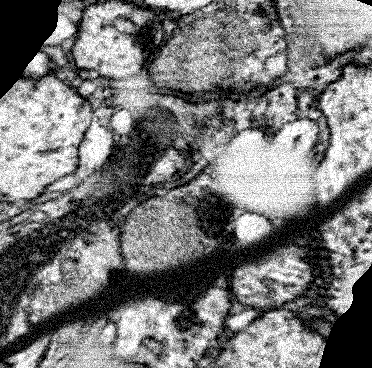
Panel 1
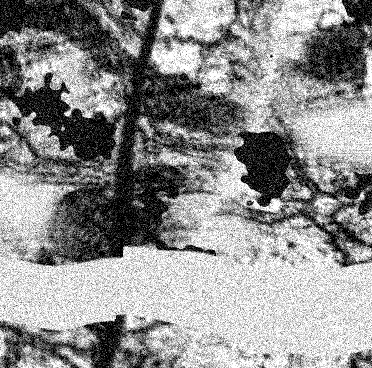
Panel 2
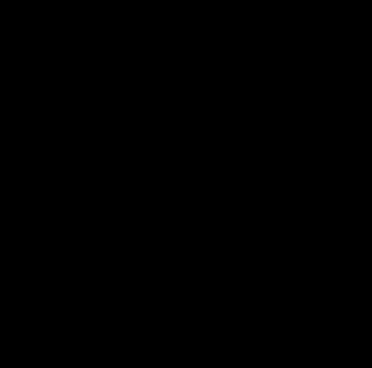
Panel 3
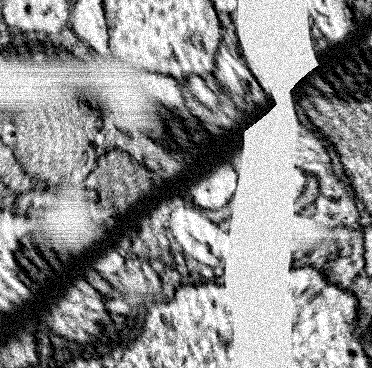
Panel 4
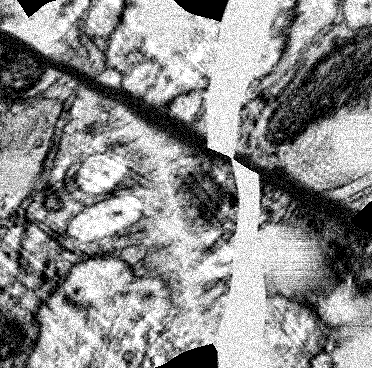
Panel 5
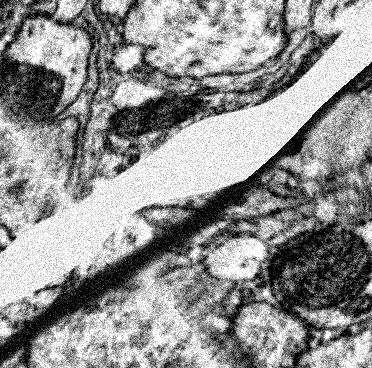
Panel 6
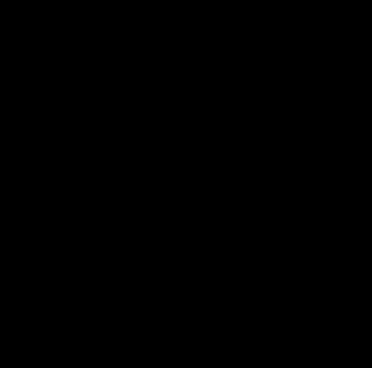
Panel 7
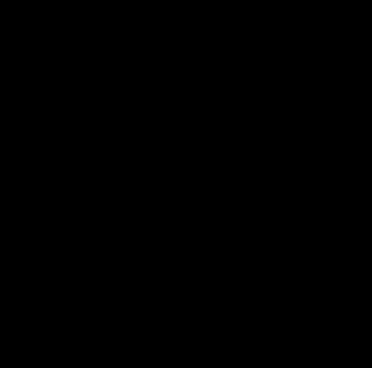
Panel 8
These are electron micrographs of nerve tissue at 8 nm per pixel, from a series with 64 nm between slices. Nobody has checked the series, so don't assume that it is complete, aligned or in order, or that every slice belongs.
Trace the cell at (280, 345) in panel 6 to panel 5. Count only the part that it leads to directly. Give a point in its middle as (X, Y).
(281, 332)

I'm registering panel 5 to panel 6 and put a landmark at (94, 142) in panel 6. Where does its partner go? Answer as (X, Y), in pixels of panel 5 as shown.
(76, 123)

